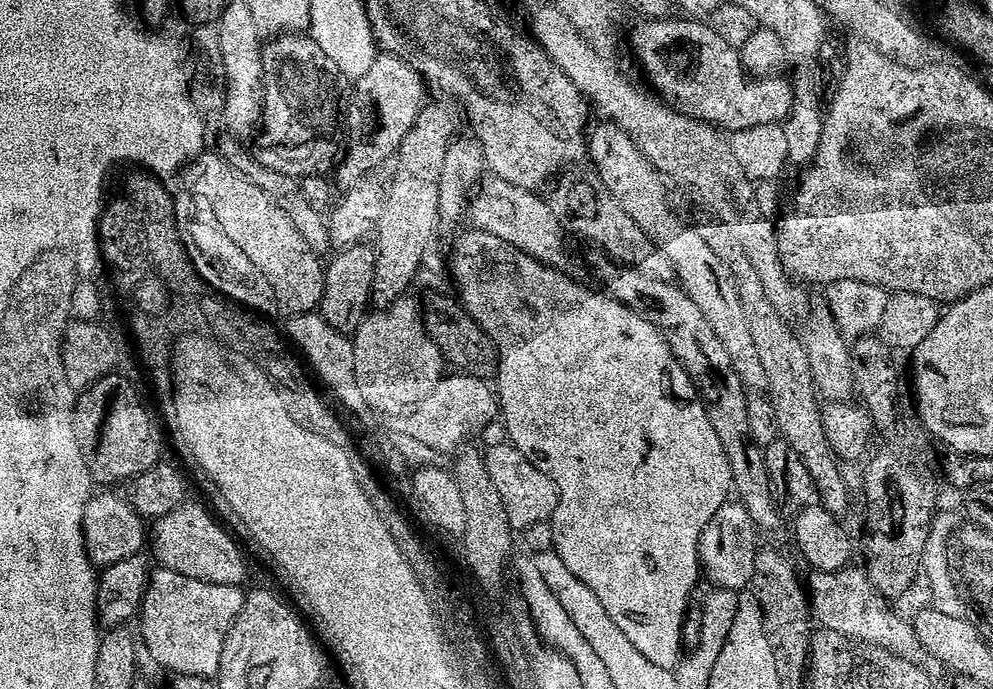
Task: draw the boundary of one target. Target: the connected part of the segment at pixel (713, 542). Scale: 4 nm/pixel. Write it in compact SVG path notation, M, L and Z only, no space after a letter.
M723 504L718 514L710 518L700 539L700 567L703 575L707 579L709 576L716 588L725 588L735 593L747 589L754 578L755 556L758 551L756 536L758 537L756 523L754 518L750 518L750 510L746 510L744 504Z

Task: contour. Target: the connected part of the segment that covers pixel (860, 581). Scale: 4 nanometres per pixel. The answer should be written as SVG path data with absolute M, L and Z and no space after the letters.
M867 571L852 572L812 572L810 584L811 615L823 631L842 634L861 644L872 644L875 648L885 648L903 660L912 660L921 655L918 634L911 623L908 624L895 612L893 605L880 595L872 584Z

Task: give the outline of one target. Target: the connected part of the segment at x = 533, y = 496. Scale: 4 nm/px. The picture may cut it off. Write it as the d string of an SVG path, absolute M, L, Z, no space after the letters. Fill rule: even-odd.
M503 443L490 450L487 449L485 456L487 470L498 489L498 494L502 495L503 505L507 508L507 517L510 518L513 531L528 530L542 523L545 525L551 521L557 506L560 505L560 492L554 486L553 480L538 470L528 456L511 444Z

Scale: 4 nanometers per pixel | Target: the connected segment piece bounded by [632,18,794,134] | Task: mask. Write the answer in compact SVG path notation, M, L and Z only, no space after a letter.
M668 18L649 19L644 22L648 24L640 24L632 32L632 52L661 97L671 101L685 116L699 118L725 133L730 132L728 134L737 134L771 124L783 125L794 106L791 79L784 80L783 75L750 78L740 60L739 51L727 45L725 39L716 36L715 30L707 23L687 24L684 20L664 19Z

